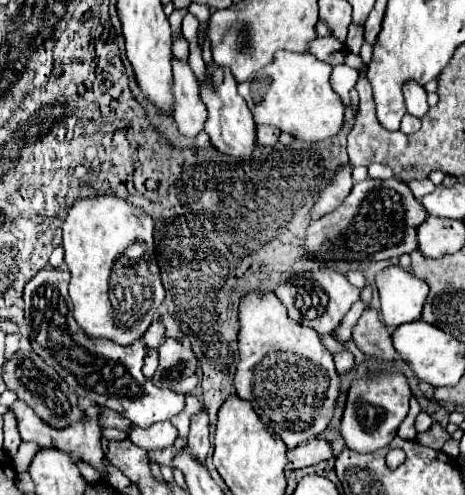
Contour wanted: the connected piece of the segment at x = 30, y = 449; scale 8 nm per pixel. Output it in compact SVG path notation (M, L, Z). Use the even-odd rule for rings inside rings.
M22 442L20 448L18 448L18 454L14 456L14 466L18 472L26 472L34 454L40 450L38 444L30 444L30 442Z

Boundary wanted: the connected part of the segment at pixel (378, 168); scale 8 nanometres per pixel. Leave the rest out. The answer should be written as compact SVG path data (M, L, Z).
M374 163L372 166L368 166L368 176L370 176L370 178L388 180L388 178L392 178L392 174L394 174L394 172L384 164Z

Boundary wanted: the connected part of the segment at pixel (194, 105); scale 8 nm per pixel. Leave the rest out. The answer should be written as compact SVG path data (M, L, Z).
M172 56L172 90L174 90L174 120L184 136L194 138L204 130L206 106L198 96L198 82L188 62Z

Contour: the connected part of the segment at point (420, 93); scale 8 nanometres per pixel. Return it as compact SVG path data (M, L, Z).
M406 84L404 88L404 98L406 98L406 106L408 106L408 114L416 116L416 118L424 118L424 114L428 112L428 104L426 104L426 90L418 84Z

